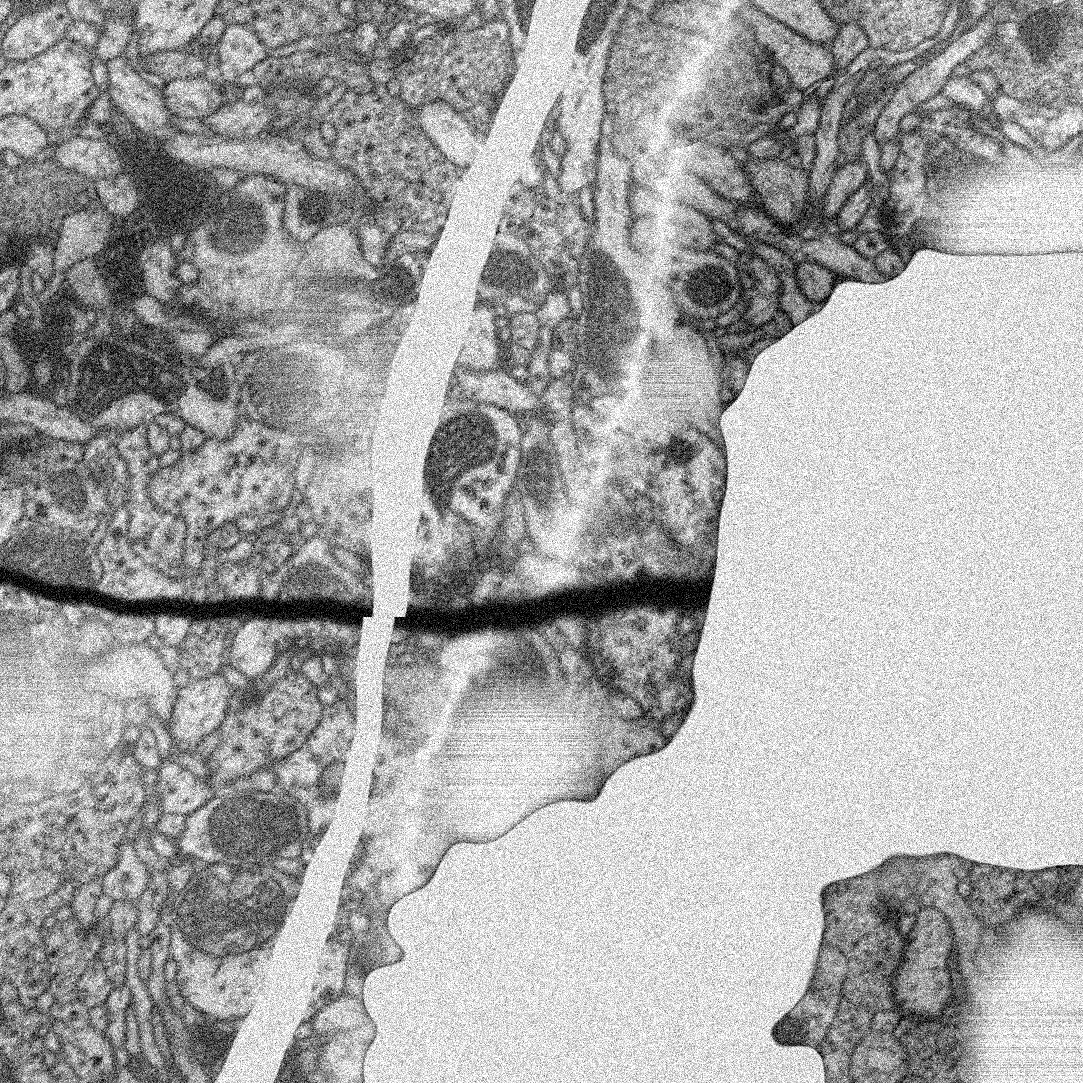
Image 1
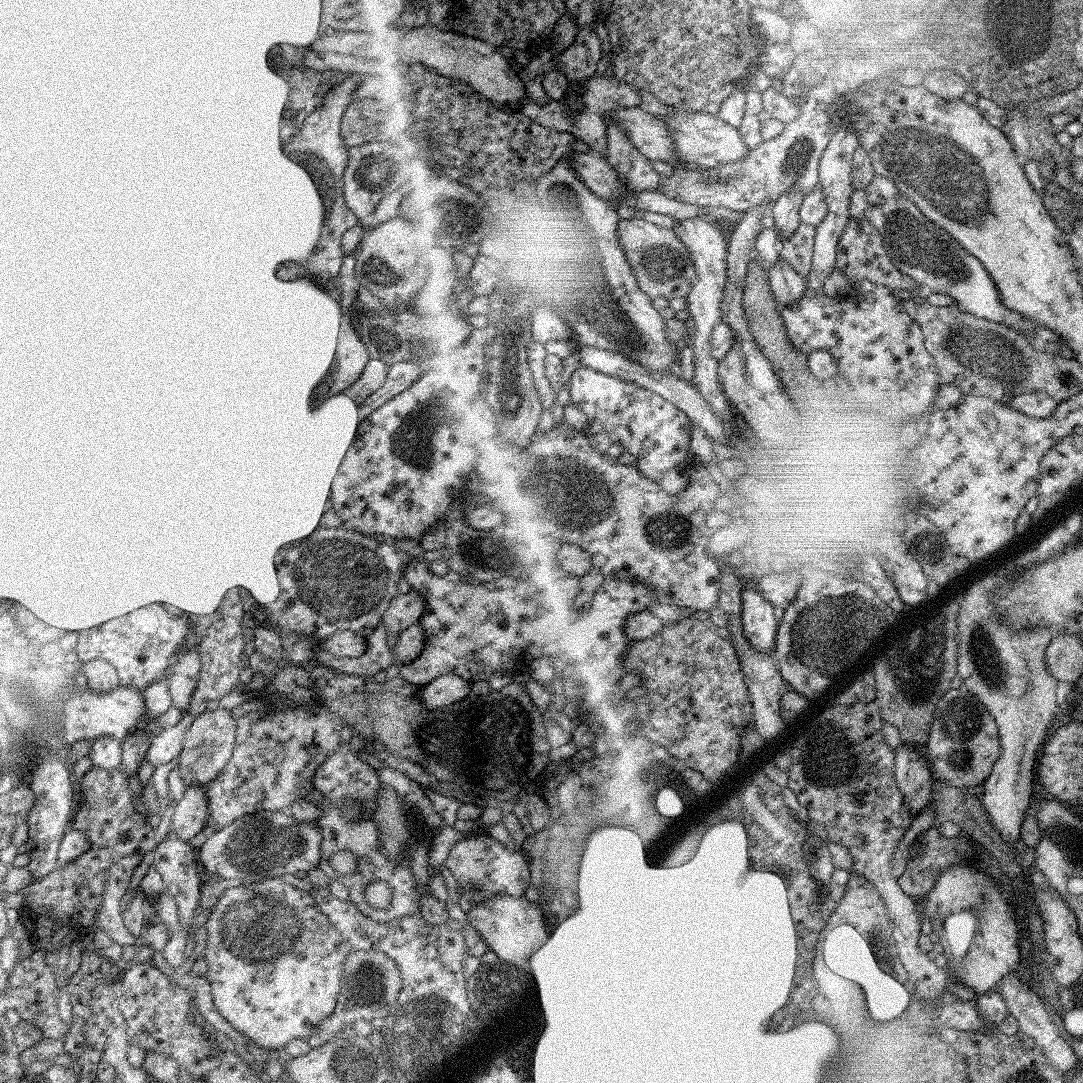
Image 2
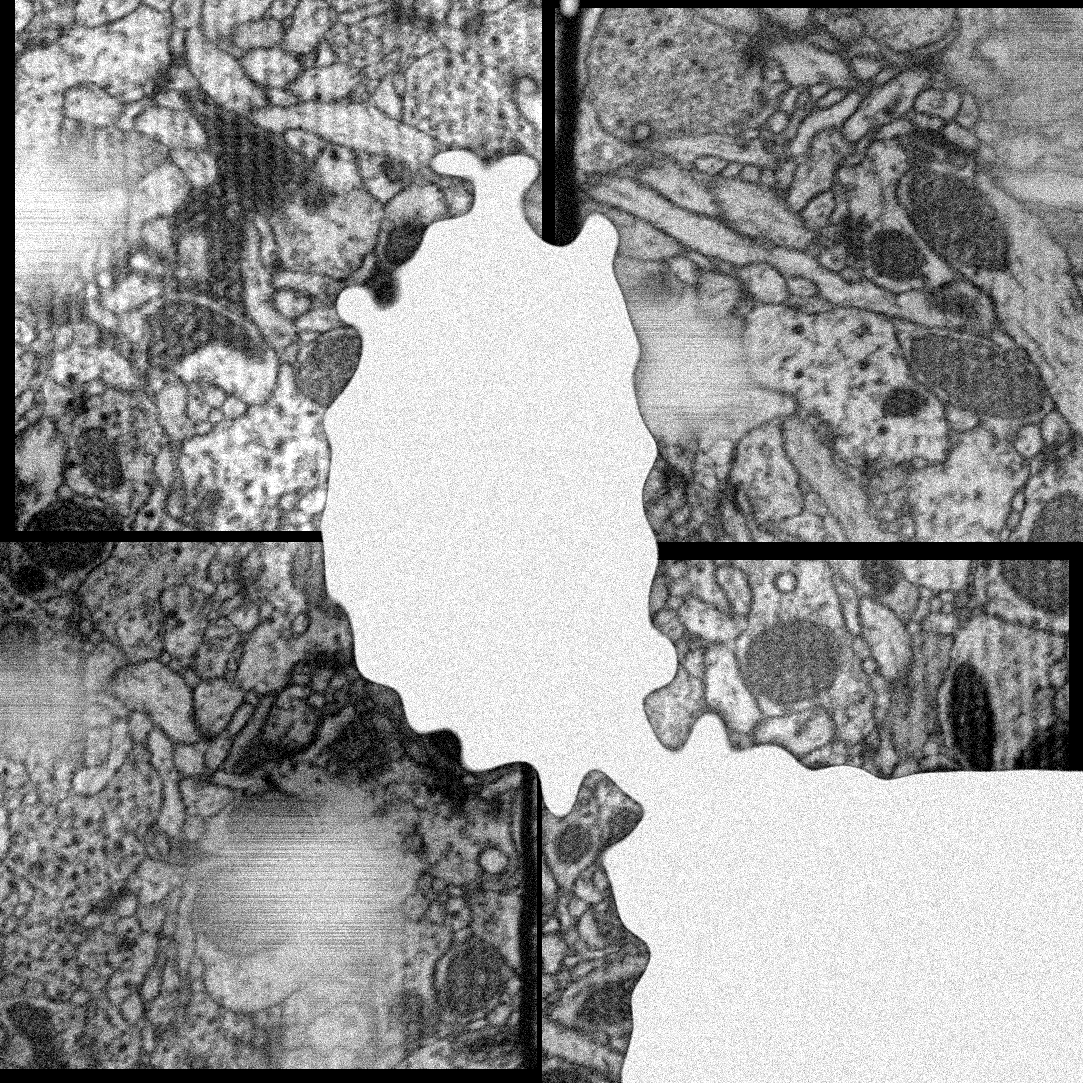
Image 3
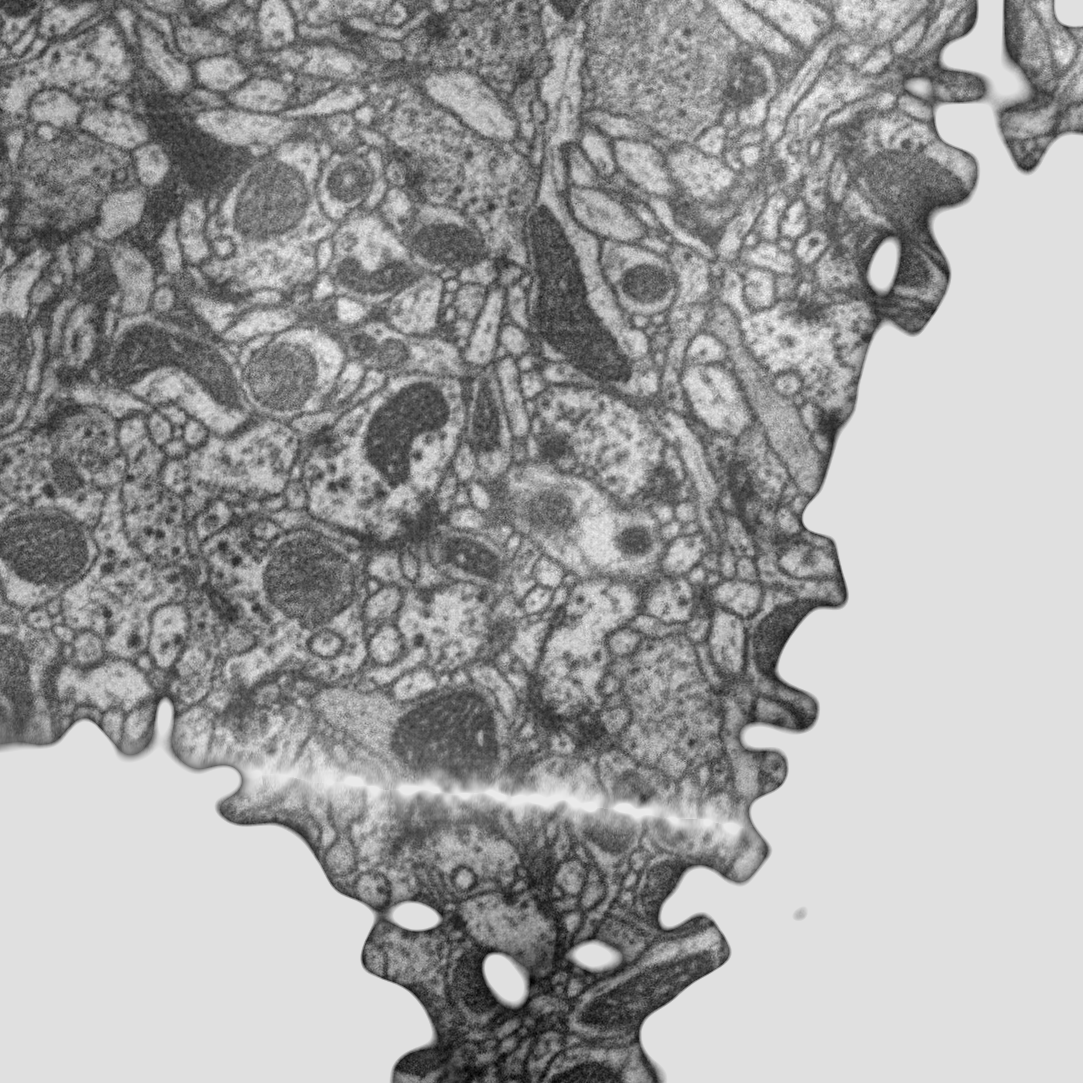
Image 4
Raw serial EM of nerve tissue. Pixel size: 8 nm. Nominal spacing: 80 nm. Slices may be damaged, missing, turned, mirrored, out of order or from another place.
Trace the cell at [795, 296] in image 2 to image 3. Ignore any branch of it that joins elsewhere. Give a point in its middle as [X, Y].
[762, 282]

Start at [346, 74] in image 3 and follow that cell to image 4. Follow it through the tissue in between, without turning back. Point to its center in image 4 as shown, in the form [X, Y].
[262, 95]

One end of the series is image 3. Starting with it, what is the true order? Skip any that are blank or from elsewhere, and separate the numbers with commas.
3, 1, 4, 2

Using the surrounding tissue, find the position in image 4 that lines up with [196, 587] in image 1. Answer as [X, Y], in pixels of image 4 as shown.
[191, 562]

